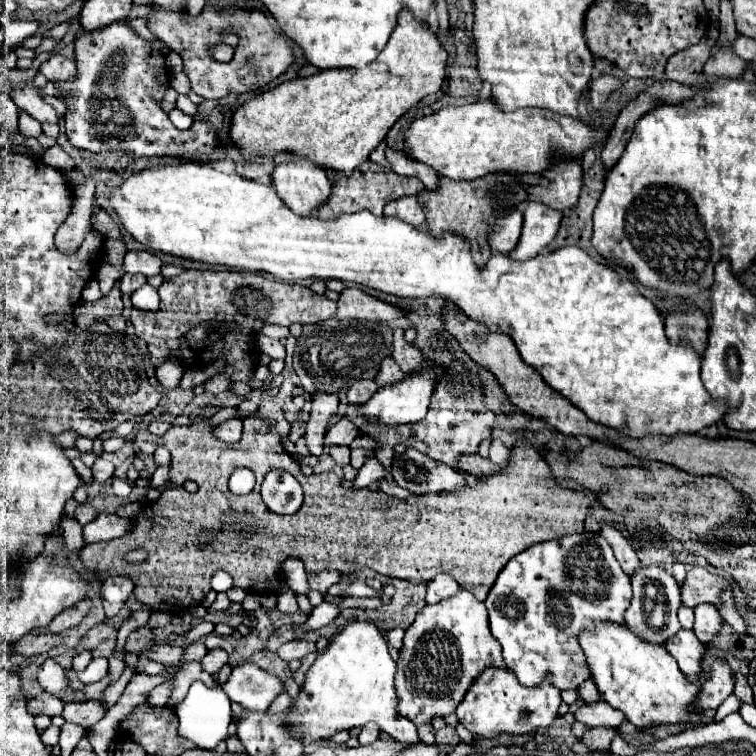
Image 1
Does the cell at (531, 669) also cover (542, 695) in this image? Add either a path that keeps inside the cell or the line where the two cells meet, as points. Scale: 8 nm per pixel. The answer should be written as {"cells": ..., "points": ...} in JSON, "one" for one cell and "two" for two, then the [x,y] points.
{"cells":"two","points":[[507,669],[515,674],[517,680],[523,686],[529,688],[537,687],[544,681],[550,680],[553,686],[562,691]]}

